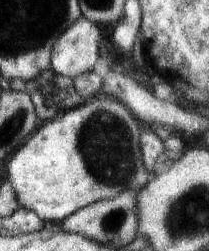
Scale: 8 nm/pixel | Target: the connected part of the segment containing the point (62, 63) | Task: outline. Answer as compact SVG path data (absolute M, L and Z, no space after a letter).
M79 18L61 34L52 50L50 68L59 75L77 78L93 71L99 60L101 32L94 22Z

